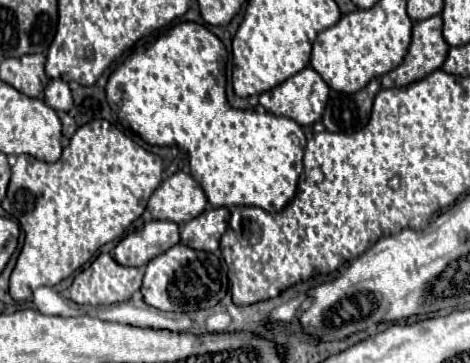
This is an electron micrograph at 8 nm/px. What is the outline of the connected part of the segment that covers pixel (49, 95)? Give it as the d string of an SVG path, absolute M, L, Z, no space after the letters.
M52 80L46 90L44 90L44 102L54 108L56 112L62 110L62 112L68 112L72 106L74 106L74 100L72 100L72 92L68 88L68 82L64 80Z

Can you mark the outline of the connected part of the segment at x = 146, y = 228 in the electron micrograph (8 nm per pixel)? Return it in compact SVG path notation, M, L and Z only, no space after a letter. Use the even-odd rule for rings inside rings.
M150 220L140 230L126 234L114 248L114 258L122 266L144 266L180 242L180 230L174 222Z

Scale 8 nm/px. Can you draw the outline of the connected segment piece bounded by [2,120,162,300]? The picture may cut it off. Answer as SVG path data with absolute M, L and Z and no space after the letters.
M92 120L80 126L70 144L64 148L62 158L54 164L34 160L28 154L18 156L12 166L12 178L8 194L2 200L2 208L18 218L24 230L24 246L10 276L10 296L14 300L26 300L30 292L40 286L56 286L82 264L86 264L100 246L116 240L136 218L142 216L148 198L162 182L162 158L132 142L108 120Z

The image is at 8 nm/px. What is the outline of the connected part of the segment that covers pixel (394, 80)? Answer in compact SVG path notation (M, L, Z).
M442 16L416 22L412 28L412 44L404 62L382 76L382 86L400 88L422 80L430 72L442 68L448 48L450 46L442 36Z

